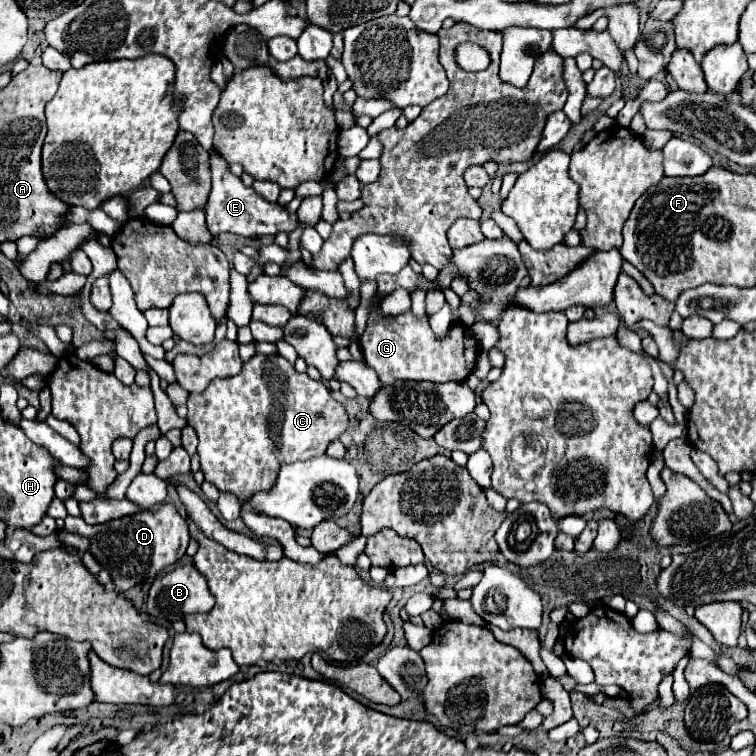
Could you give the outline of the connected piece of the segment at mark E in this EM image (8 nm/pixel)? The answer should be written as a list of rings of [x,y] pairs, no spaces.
[[[210,151],[212,163],[212,191],[206,203],[208,231],[218,233],[238,233],[238,235],[276,235],[278,231],[292,231],[298,225],[296,213],[288,213],[278,203],[264,201],[252,187],[244,187],[240,177],[234,177],[228,171],[228,163],[216,153]]]

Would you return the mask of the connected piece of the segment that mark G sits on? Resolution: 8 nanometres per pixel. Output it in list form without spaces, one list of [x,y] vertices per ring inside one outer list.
[[[378,311],[372,313],[366,331],[362,333],[360,339],[360,347],[364,351],[366,357],[366,365],[370,365],[376,373],[378,379],[382,383],[394,383],[396,379],[402,381],[432,381],[432,383],[448,383],[448,381],[464,381],[476,363],[476,355],[478,355],[478,343],[474,341],[474,337],[470,333],[464,333],[462,325],[452,325],[450,333],[442,339],[436,341],[434,333],[428,325],[428,317],[424,319],[416,319],[410,311],[398,317],[380,317]]]

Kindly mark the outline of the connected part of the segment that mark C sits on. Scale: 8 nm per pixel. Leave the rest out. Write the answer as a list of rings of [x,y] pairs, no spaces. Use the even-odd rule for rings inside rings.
[[[254,355],[244,363],[242,371],[230,379],[214,379],[210,387],[200,395],[188,397],[188,425],[198,433],[198,455],[206,481],[214,483],[220,491],[234,493],[242,503],[246,495],[270,487],[274,483],[274,471],[280,463],[306,461],[324,455],[326,447],[338,439],[348,427],[348,415],[344,407],[330,395],[322,381],[312,381],[308,375],[296,373],[296,369],[280,355]]]

